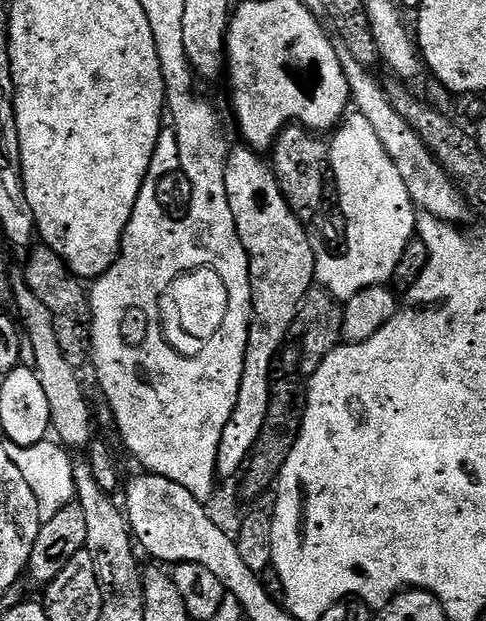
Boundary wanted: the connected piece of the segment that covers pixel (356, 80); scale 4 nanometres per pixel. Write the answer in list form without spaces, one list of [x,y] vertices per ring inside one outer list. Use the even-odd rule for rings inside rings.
[[[339,39],[335,40],[334,48],[342,62],[342,68],[350,86],[350,97],[357,114],[368,117],[372,129],[376,129],[376,137],[380,137],[380,145],[384,145],[384,149],[388,151],[388,157],[392,159],[392,165],[396,165],[400,177],[404,177],[404,185],[408,185],[408,193],[415,208],[446,223],[461,224],[461,219],[466,213],[468,214],[468,207],[459,188],[451,182],[445,169],[434,159],[433,153],[425,147],[424,141],[413,131],[404,117],[393,109],[381,82],[377,78],[374,80],[370,76],[371,72],[364,65],[360,65],[356,57],[352,57],[346,43]]]

